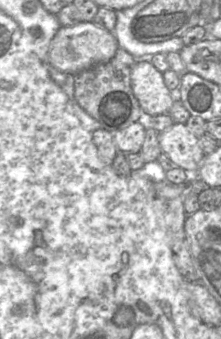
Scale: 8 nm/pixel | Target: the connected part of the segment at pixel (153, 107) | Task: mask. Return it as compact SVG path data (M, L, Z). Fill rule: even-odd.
M149 60L135 62L131 70L131 86L145 116L168 114L174 102L171 91L164 83L163 73Z

